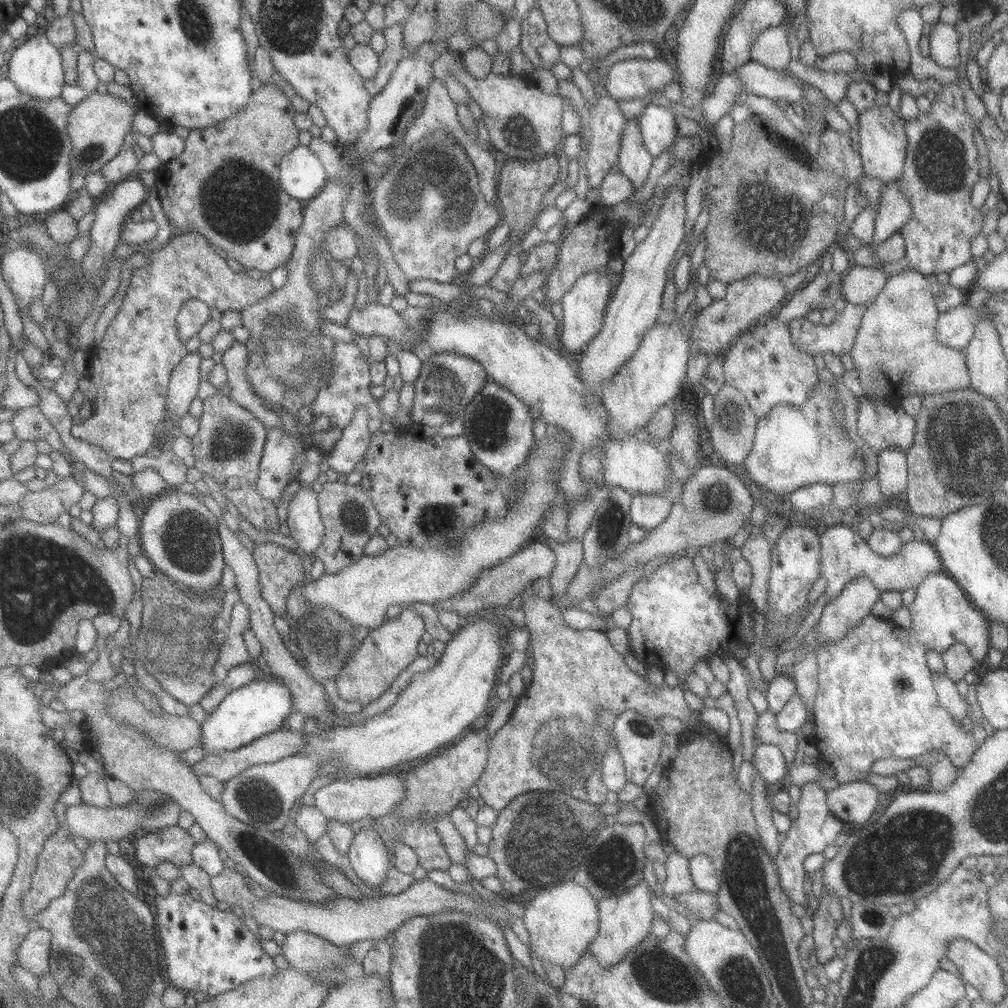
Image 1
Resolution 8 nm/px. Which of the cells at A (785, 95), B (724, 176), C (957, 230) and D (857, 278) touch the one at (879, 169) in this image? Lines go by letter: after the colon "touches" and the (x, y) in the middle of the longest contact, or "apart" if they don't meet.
A: apart
B: touches (859, 163)
C: touches (905, 149)
D: apart

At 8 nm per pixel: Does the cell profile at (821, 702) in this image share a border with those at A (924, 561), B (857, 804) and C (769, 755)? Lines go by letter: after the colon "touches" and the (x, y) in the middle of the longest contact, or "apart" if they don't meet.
A: touches (926, 575)
B: touches (851, 781)
C: apart

